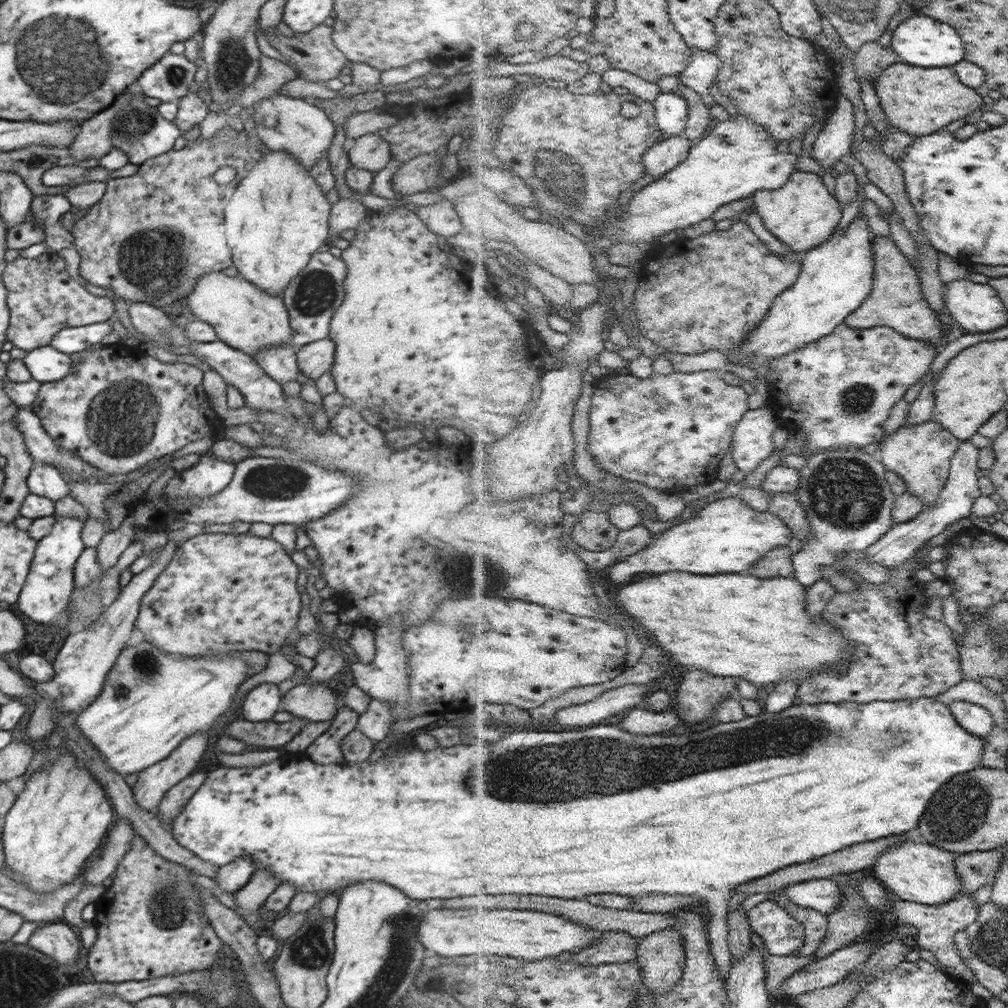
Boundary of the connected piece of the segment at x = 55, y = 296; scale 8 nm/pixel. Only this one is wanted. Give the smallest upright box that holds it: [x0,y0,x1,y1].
[3,251,117,351]

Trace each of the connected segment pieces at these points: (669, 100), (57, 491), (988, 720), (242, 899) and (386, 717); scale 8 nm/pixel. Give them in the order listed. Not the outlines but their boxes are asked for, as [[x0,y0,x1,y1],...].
[[654,93,691,138],[26,465,70,502],[949,700,995,739],[234,872,282,918],[357,700,396,744]]

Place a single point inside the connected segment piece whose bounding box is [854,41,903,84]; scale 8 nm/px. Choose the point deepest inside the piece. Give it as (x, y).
(872, 60)

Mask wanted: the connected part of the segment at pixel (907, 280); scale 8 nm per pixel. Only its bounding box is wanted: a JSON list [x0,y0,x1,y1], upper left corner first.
[846,234,942,342]

